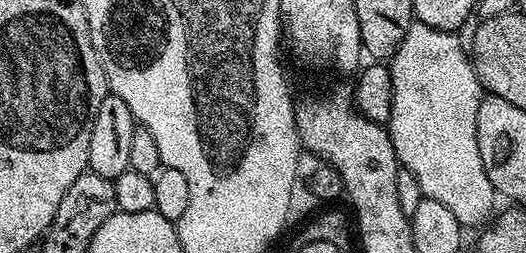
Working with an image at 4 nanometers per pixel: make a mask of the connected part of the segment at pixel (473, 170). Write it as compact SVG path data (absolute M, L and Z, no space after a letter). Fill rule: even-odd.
M418 21L412 22L411 28L405 33L405 41L401 41L389 60L393 77L393 113L389 130L400 168L417 177L423 197L445 205L445 209L457 217L459 224L470 229L475 226L478 228L492 214L491 206L497 199L497 192L486 176L481 150L478 148L477 111L485 92L479 84L468 48L459 37L453 31L442 31Z

